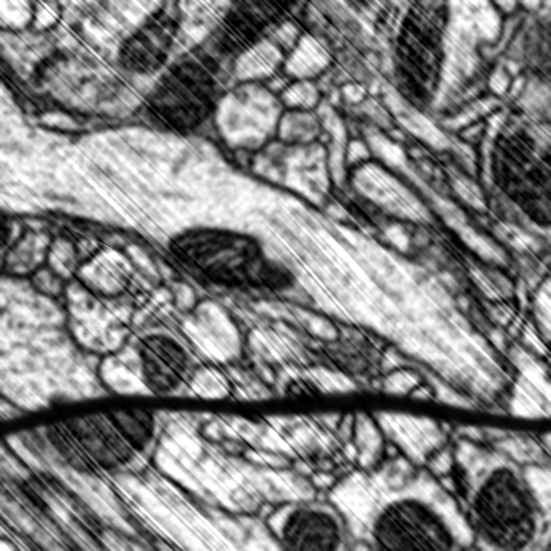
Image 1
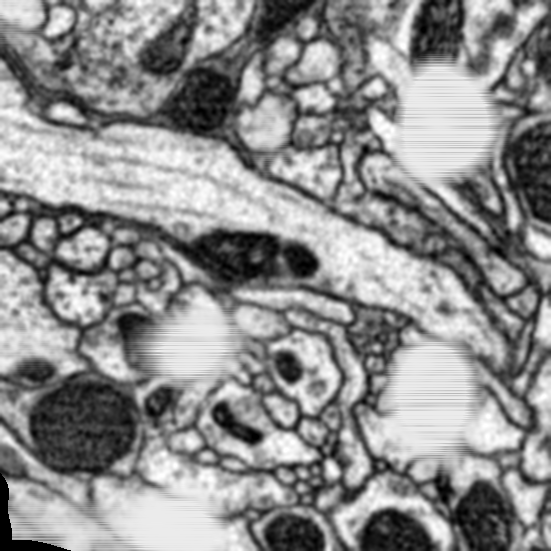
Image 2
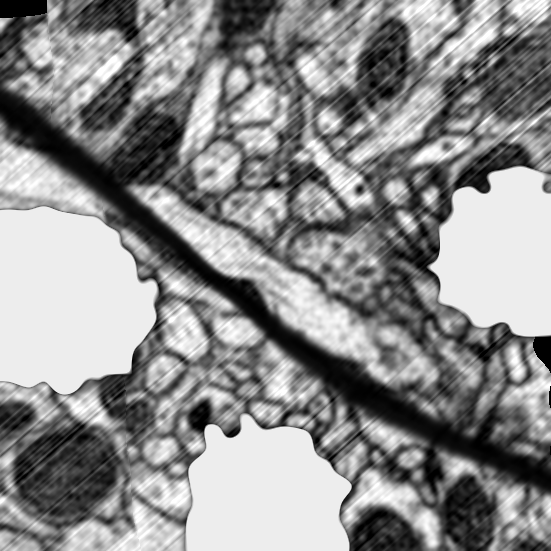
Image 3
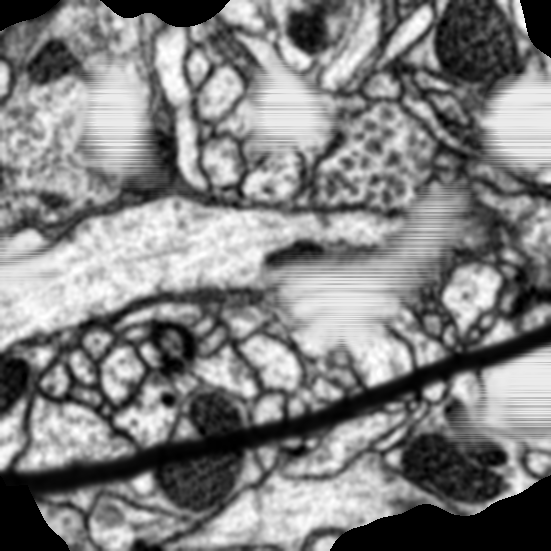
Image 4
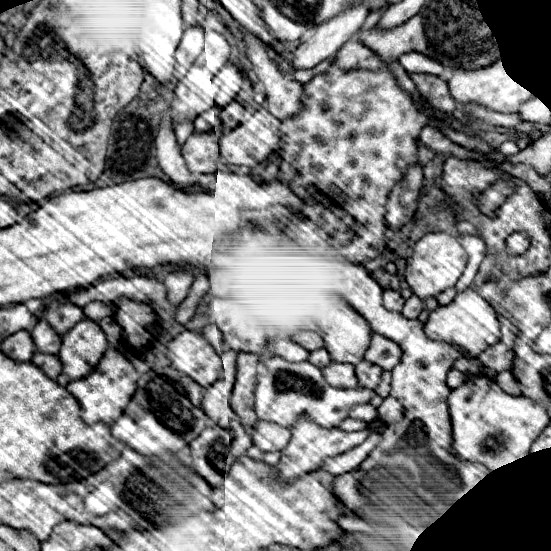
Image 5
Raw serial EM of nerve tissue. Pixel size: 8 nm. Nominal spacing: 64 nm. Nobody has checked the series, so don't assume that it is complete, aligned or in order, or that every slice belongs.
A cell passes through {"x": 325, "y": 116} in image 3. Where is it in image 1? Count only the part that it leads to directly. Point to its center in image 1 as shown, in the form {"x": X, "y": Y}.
{"x": 351, "y": 93}

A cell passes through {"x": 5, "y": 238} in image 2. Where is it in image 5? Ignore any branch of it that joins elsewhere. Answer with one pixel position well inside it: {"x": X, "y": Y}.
{"x": 19, "y": 346}

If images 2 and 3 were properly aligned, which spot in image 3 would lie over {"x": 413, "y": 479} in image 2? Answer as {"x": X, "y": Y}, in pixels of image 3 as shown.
{"x": 402, "y": 468}

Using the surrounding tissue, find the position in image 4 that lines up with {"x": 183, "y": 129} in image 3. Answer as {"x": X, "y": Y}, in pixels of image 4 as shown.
{"x": 171, "y": 138}

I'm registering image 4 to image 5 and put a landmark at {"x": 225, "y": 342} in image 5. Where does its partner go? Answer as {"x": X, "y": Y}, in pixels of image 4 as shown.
{"x": 269, "y": 386}

